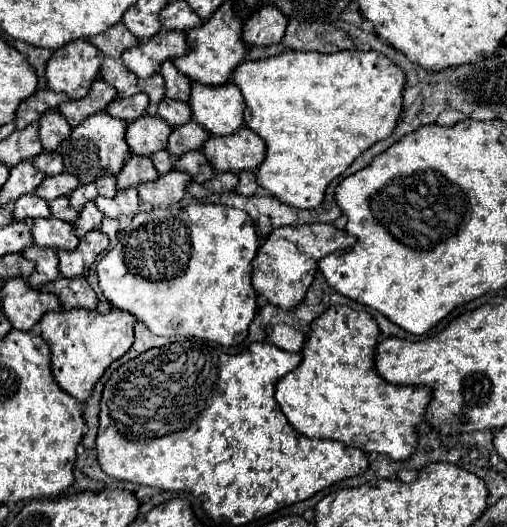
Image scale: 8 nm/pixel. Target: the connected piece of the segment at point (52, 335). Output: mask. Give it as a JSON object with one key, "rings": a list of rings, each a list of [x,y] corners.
{"rings":[[[84,308],[46,312],[38,322],[38,330],[50,348],[50,368],[58,386],[84,402],[104,370],[134,344],[134,324],[136,318],[130,312],[116,308],[108,312]]]}

